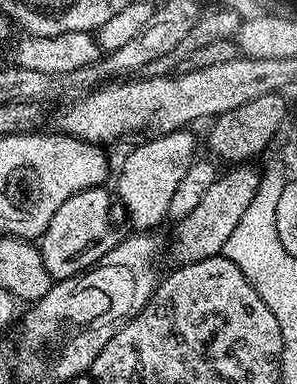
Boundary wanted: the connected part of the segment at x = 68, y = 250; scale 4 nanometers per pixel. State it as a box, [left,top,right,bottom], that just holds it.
[39,187,119,281]

